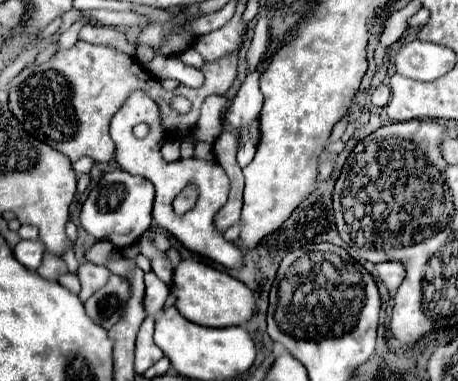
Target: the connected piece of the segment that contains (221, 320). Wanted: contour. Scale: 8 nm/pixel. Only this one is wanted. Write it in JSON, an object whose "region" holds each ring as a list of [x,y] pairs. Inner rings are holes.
{"region":[[[189,257],[183,259],[175,271],[173,271],[173,289],[171,293],[175,295],[175,307],[179,313],[205,327],[231,327],[231,325],[241,325],[253,315],[253,293],[249,291],[247,285],[241,281],[233,279],[231,275],[217,271],[209,263],[205,263],[199,257]]]}

